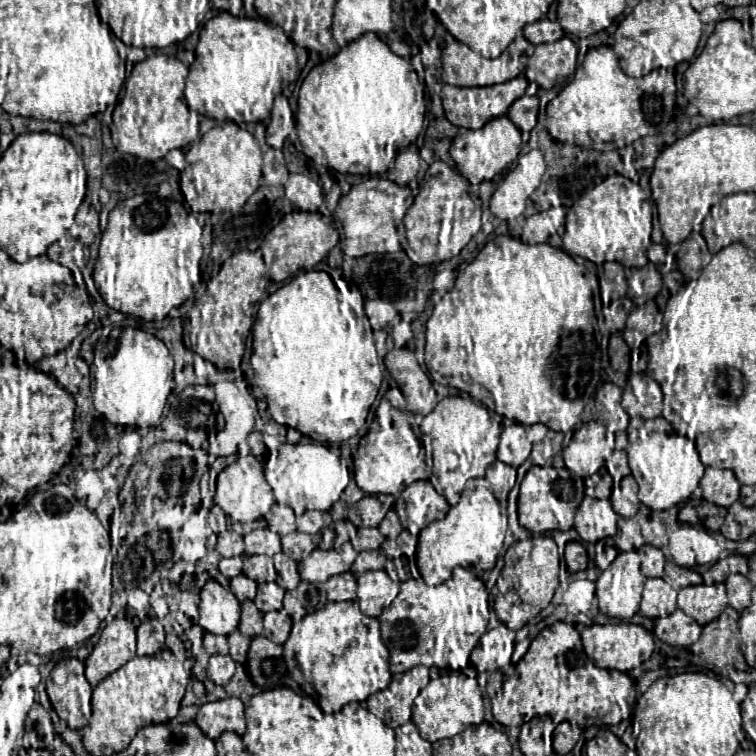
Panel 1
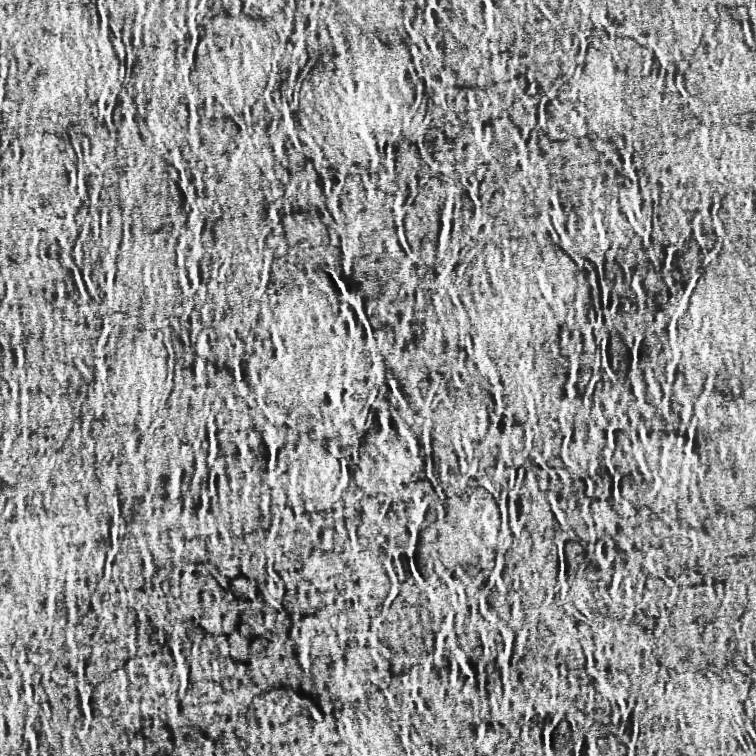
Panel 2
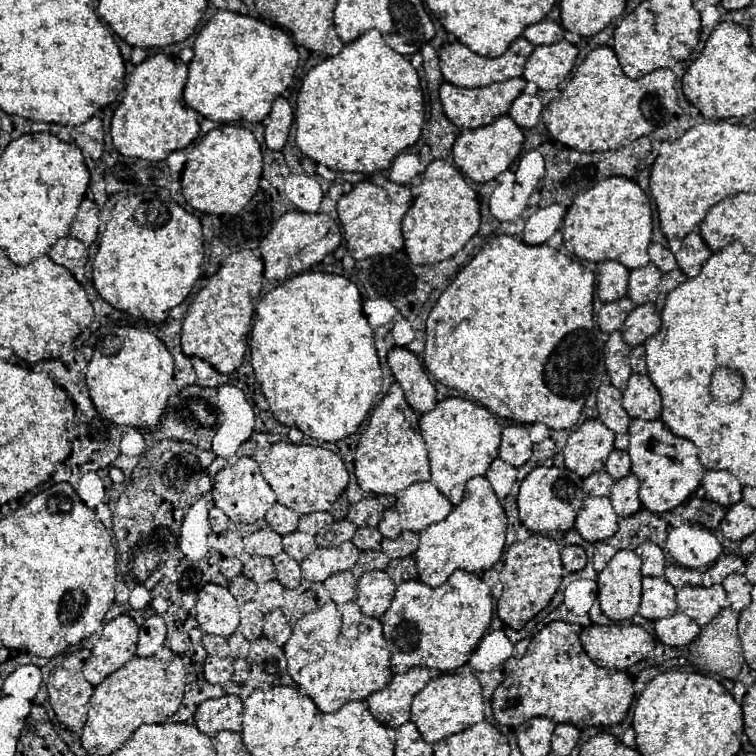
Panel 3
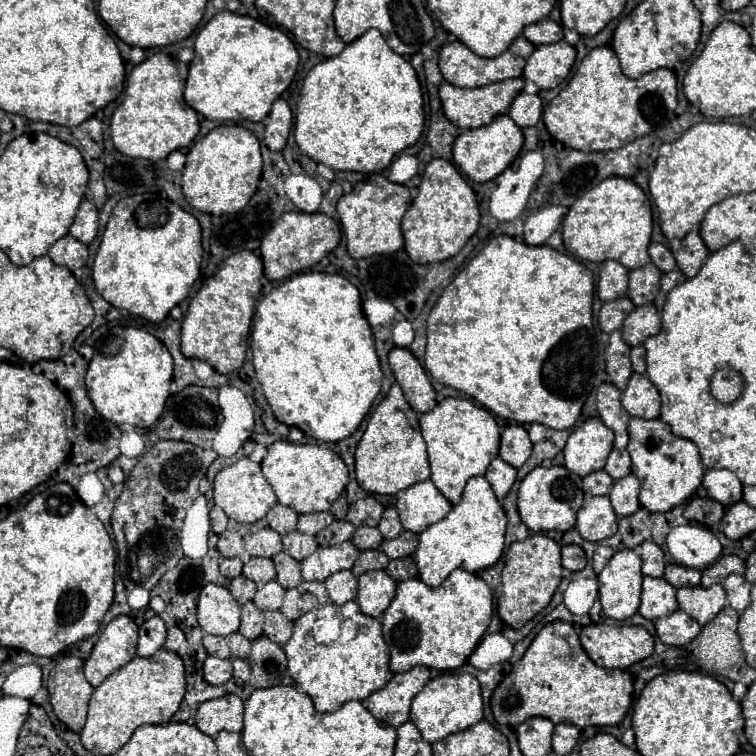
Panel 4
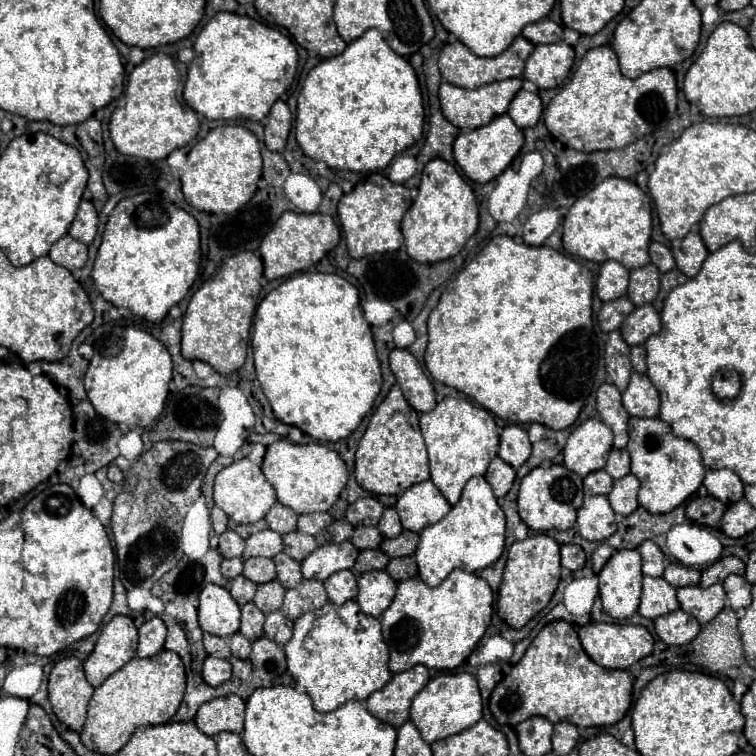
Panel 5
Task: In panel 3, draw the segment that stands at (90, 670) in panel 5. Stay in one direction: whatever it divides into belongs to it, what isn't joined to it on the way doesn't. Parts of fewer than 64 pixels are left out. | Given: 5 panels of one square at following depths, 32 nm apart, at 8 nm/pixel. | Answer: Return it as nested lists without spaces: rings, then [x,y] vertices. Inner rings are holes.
[[[126,616],[112,618],[102,634],[100,640],[94,644],[90,658],[84,666],[84,676],[88,684],[98,686],[108,674],[122,668],[130,658],[136,654],[136,624]]]

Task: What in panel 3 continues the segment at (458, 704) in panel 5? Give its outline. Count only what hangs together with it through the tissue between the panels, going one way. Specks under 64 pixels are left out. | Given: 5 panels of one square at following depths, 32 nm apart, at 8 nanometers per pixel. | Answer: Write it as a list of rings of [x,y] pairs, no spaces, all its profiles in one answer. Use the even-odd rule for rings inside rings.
[[[457,672],[442,673],[438,678],[432,678],[414,698],[412,706],[412,722],[422,734],[422,738],[430,744],[440,742],[464,728],[482,722],[484,718],[484,700],[482,686],[472,674]]]

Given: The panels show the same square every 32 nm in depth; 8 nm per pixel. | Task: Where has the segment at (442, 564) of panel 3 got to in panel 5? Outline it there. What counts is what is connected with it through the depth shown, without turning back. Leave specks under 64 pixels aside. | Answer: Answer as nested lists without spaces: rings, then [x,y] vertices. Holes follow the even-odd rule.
[[[474,476],[464,486],[462,498],[450,508],[448,516],[440,522],[430,524],[419,534],[419,542],[414,558],[420,578],[428,586],[438,586],[454,568],[468,572],[492,566],[500,558],[505,548],[506,518],[490,484],[484,476]]]

